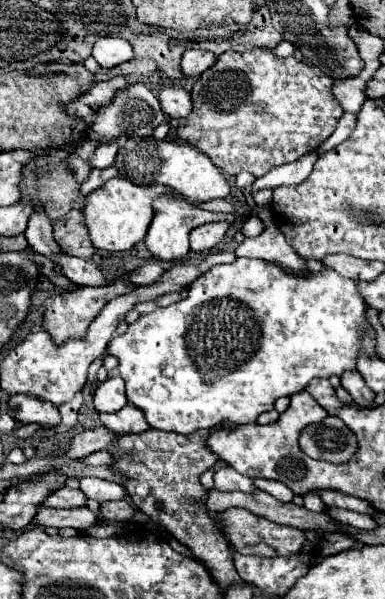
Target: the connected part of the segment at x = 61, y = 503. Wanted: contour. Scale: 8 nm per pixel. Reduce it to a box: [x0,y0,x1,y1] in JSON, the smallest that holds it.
[41,487,87,509]

